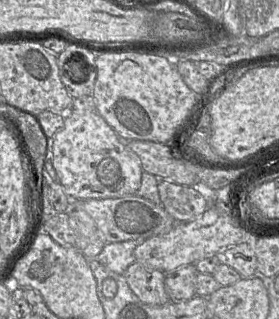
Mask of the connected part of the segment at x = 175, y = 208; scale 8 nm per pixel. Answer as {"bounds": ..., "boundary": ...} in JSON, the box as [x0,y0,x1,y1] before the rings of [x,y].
{"bounds":[158,180,208,223],"boundary":[[[159,180],[158,192],[161,205],[177,223],[193,220],[208,208],[206,198],[191,186]]]}

